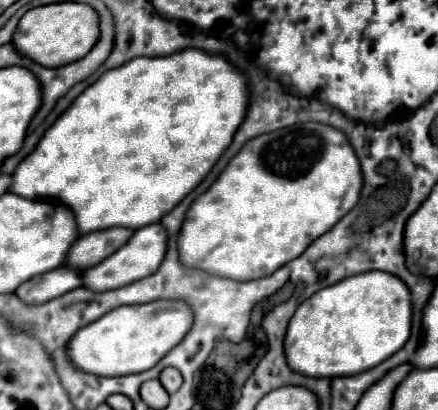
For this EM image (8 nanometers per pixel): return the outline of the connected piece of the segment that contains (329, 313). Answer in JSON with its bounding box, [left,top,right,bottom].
[285,272,411,378]

